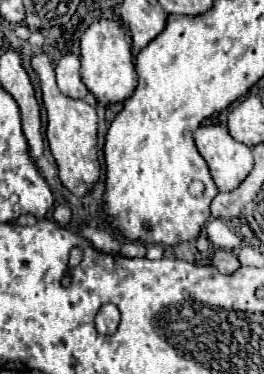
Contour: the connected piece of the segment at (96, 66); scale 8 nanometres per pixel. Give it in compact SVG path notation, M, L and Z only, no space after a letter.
M102 19L86 29L80 41L80 51L82 51L82 67L80 75L88 91L104 105L108 103L120 103L132 97L136 89L136 71L134 71L134 61L130 53L130 45L126 41L126 33L118 21L108 21Z

